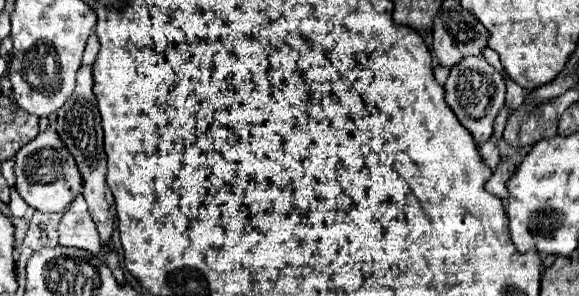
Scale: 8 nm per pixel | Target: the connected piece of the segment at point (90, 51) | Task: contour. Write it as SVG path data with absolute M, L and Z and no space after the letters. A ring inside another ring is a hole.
M93 32L89 36L89 42L87 42L87 48L85 48L85 54L83 54L83 64L93 64L95 58L97 58L97 52L99 52L99 38Z

